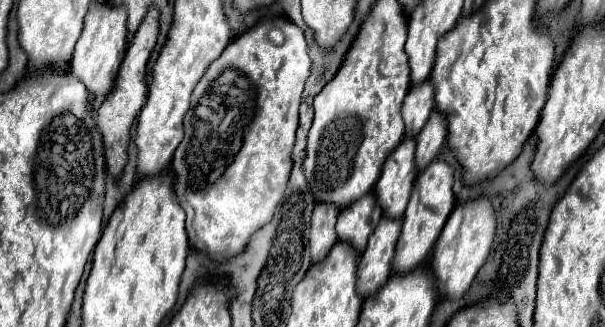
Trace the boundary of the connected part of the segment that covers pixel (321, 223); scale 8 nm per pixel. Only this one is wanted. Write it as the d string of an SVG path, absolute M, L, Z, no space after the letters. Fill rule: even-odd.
M318 203L312 213L312 229L310 229L310 251L312 251L312 261L324 261L334 243L338 241L336 237L336 217L340 213L338 205L326 205Z

